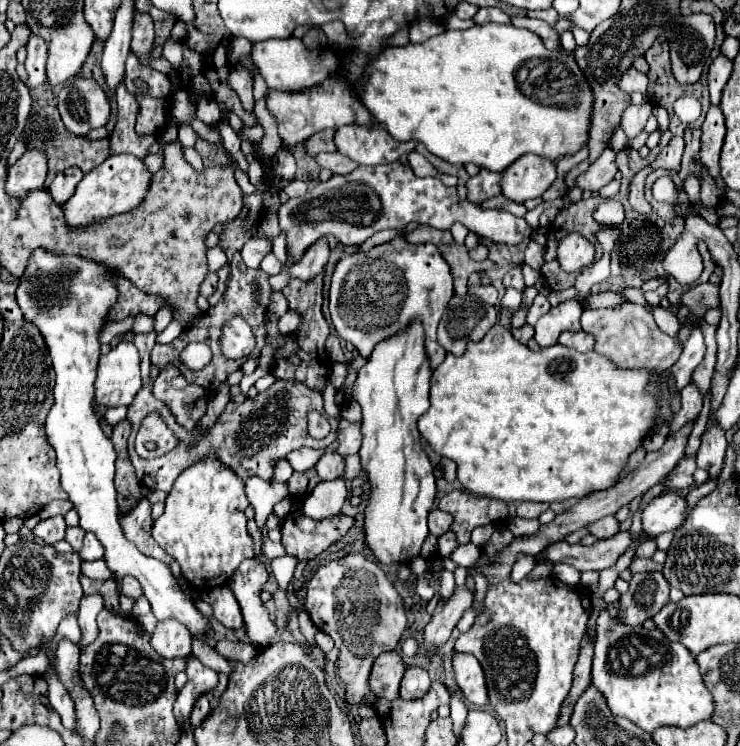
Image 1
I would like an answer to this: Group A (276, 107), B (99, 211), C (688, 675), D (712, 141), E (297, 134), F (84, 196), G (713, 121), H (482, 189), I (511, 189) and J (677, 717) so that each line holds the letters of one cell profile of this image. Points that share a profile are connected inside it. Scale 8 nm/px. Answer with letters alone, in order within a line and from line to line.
A E
B F
C J
D G
H
I

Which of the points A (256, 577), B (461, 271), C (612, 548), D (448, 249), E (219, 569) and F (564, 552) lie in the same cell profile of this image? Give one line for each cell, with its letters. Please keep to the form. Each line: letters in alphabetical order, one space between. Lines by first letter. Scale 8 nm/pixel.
A
B D
C F
E

